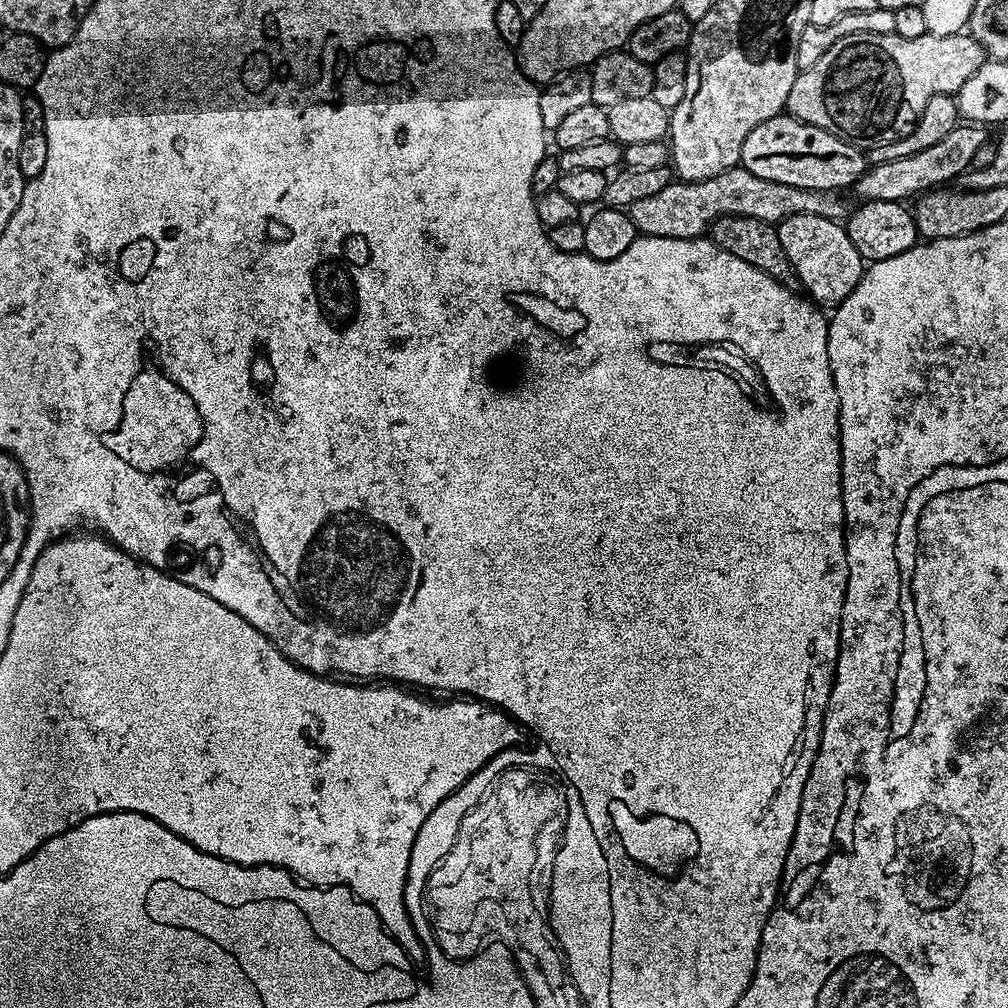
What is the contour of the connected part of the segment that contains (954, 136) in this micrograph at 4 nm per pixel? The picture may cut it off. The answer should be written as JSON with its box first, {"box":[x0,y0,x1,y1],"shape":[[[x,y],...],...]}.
{"box":[854,122,989,202],"shape":[[[961,122],[954,130],[950,130],[950,134],[946,134],[946,138],[934,142],[934,146],[926,146],[926,150],[918,150],[918,154],[906,154],[906,158],[894,158],[890,162],[865,167],[854,185],[857,201],[908,202],[908,199],[911,201],[923,193],[951,185],[948,184],[951,180],[959,181],[972,168],[976,151],[989,143],[988,132],[987,127],[979,124]]]}

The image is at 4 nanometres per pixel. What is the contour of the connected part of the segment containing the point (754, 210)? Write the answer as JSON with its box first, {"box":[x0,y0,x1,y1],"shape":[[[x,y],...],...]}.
{"box":[626,166,850,240],"shape":[[[737,166],[714,178],[668,184],[666,190],[658,190],[658,194],[650,198],[641,198],[626,211],[640,236],[694,240],[703,237],[718,216],[745,216],[777,225],[794,214],[818,214],[827,220],[840,222],[850,212],[850,204],[840,196],[843,195],[835,191],[815,192],[809,188],[770,182]]]}

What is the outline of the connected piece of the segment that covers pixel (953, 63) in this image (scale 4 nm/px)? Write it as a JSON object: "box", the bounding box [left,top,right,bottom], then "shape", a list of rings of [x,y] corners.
{"box":[786,31,986,150],"shape":[[[928,31],[922,38],[902,38],[896,35],[895,32],[890,34],[866,34],[865,32],[862,34],[846,34],[846,38],[838,38],[838,42],[834,42],[834,46],[830,46],[830,50],[826,50],[826,54],[822,54],[822,58],[818,58],[818,62],[814,62],[814,66],[797,71],[794,86],[790,86],[786,112],[787,115],[793,116],[795,120],[801,120],[810,126],[818,126],[822,130],[826,130],[830,134],[856,145],[861,150],[877,148],[883,144],[900,140],[906,134],[910,134],[914,130],[914,126],[919,122],[920,115],[926,110],[926,106],[932,96],[950,96],[959,92],[960,87],[964,85],[966,80],[973,76],[985,62],[986,53],[984,47],[971,34],[936,36],[933,32]]]}

